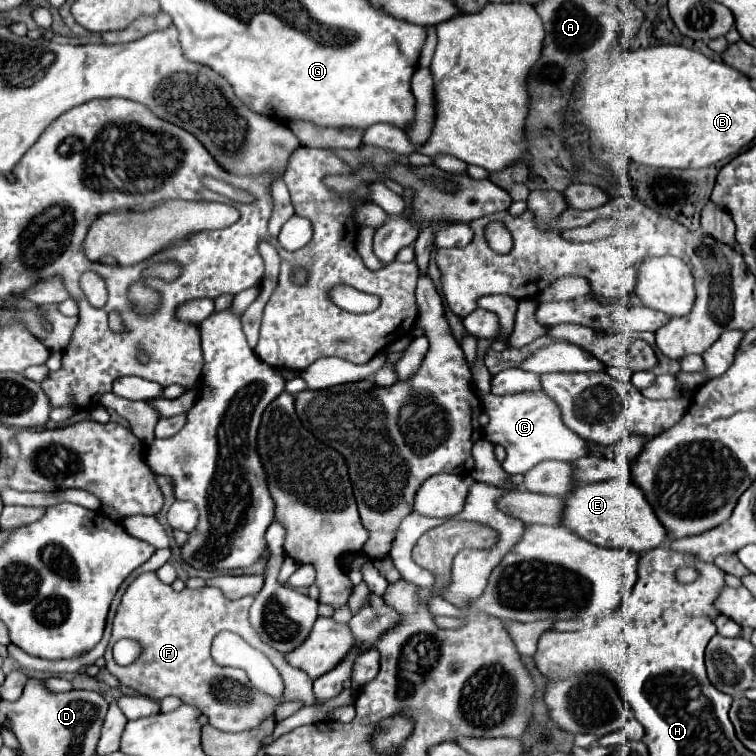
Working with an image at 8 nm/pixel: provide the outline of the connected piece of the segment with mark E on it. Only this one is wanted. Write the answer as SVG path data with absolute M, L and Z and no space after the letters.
M609 479L601 483L581 483L565 499L563 527L581 539L601 547L623 547L635 553L659 547L669 539L669 531L647 503L643 491L631 479Z

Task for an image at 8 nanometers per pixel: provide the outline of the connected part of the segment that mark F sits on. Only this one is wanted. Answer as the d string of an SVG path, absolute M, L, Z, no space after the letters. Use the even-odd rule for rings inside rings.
M143 573L127 587L117 615L113 619L111 641L105 651L107 669L113 677L119 679L121 685L131 687L145 697L157 701L167 695L179 697L183 703L207 715L209 723L215 729L231 733L241 733L259 727L265 719L275 717L275 709L285 701L301 701L303 705L313 705L315 695L313 681L309 679L309 675L299 669L293 669L285 661L283 653L265 645L259 639L259 635L251 629L251 603L251 595L237 601L229 601L215 587L183 589L181 593L177 593L169 585L161 583L155 573ZM219 631L233 631L241 635L251 647L259 649L269 657L269 661L275 665L285 683L285 689L279 697L271 697L255 689L243 669L221 667L211 659L211 641ZM123 637L135 639L143 645L141 657L127 667L117 665L111 657L111 645Z

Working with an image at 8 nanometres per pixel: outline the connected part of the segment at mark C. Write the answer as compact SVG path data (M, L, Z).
M543 391L517 393L505 397L489 393L483 397L483 411L489 415L489 425L485 427L485 439L505 447L507 457L503 461L503 469L509 469L509 475L525 473L543 459L577 461L589 453L585 441L581 441L577 433L565 427L559 415L559 407Z

